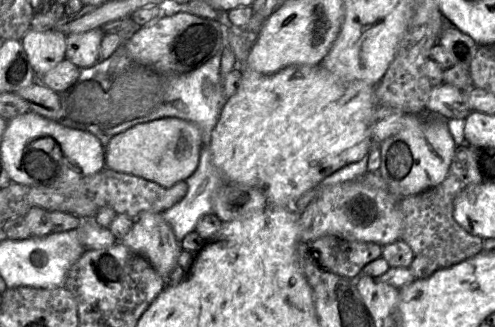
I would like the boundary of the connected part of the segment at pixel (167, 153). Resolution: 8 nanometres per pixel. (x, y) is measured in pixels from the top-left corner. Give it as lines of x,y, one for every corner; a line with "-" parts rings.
180,118
138,124
114,135
104,150
105,165
117,172
142,177
164,187
186,181
199,164
203,146
200,128

